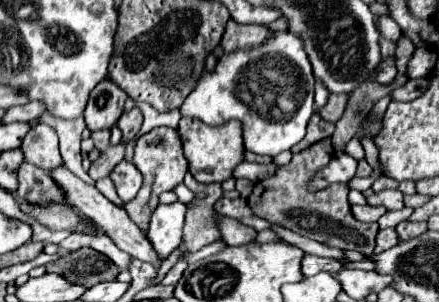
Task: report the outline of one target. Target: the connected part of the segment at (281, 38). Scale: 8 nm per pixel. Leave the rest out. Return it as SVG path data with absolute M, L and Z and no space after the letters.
M278 32L260 48L222 56L214 72L204 70L180 112L182 116L198 118L210 126L236 118L242 122L244 150L260 156L278 156L304 138L306 124L314 114L312 106L314 74L302 42L288 32Z

